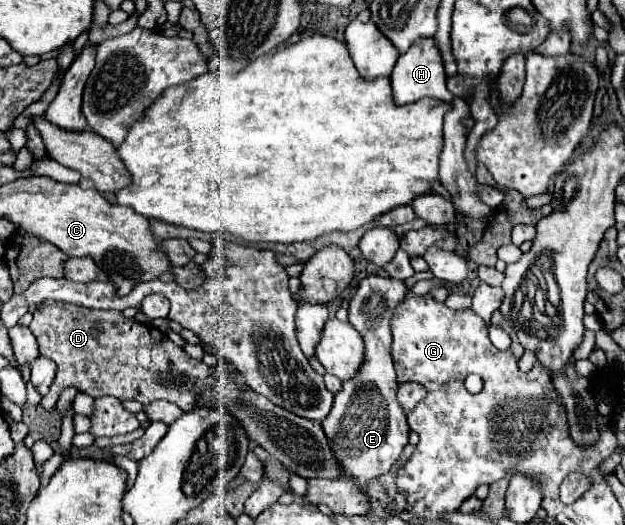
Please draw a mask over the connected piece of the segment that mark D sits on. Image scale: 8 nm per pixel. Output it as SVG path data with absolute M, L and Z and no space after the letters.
M40 302L34 310L32 334L38 340L40 354L54 360L58 366L50 394L46 394L46 398L40 402L48 412L56 408L60 394L70 386L92 398L110 394L120 400L138 400L142 404L168 400L178 404L182 410L194 410L200 406L224 406L228 414L234 416L246 430L248 438L262 446L272 458L282 462L290 472L306 480L350 478L340 460L334 456L328 438L318 422L300 418L276 406L252 388L238 388L234 382L236 372L232 366L228 366L222 378L216 378L212 368L208 368L202 360L190 358L166 336L166 332L154 326L144 326L136 320L128 320L116 310L86 310L66 302Z

